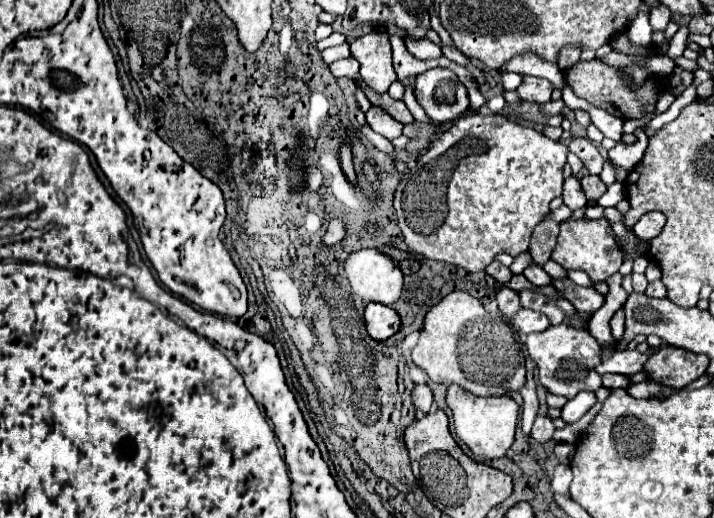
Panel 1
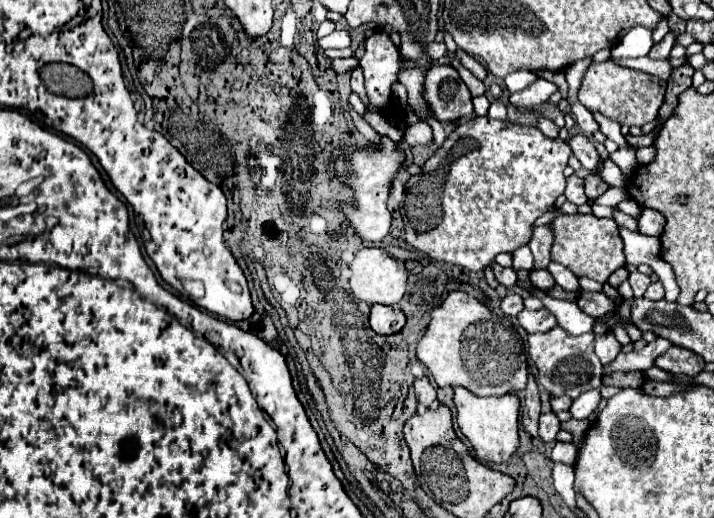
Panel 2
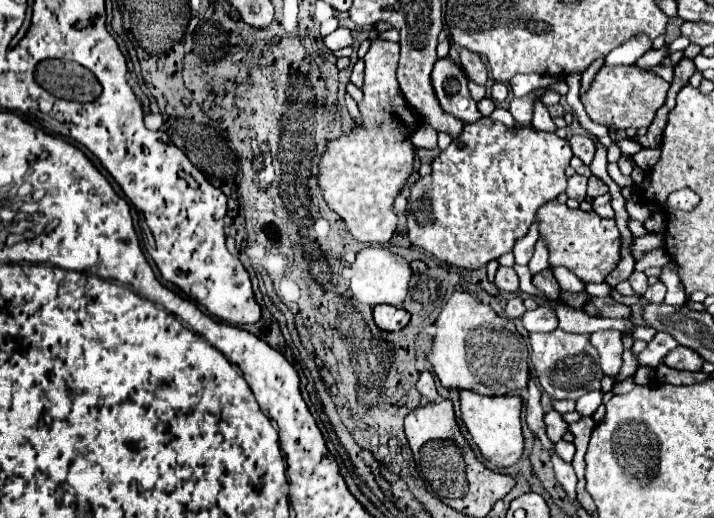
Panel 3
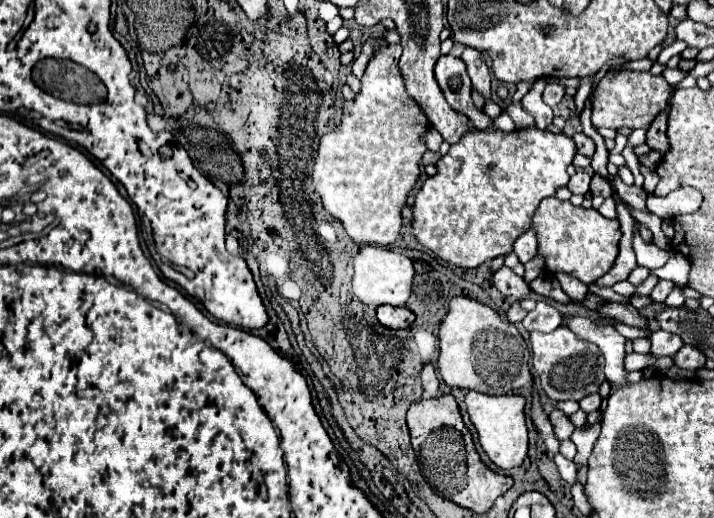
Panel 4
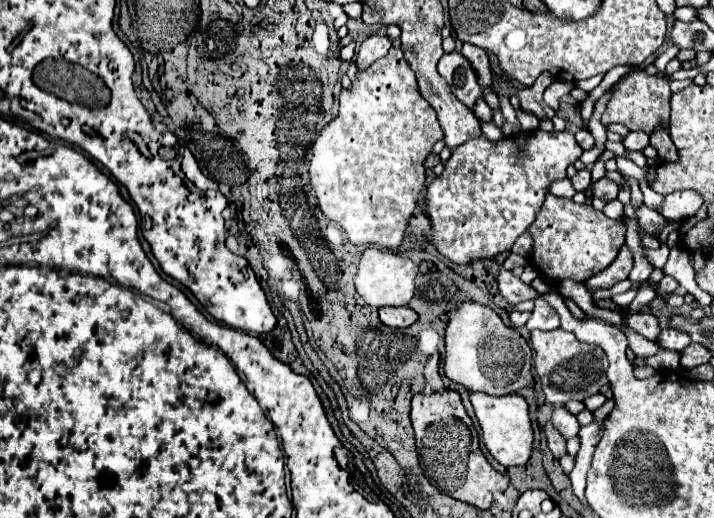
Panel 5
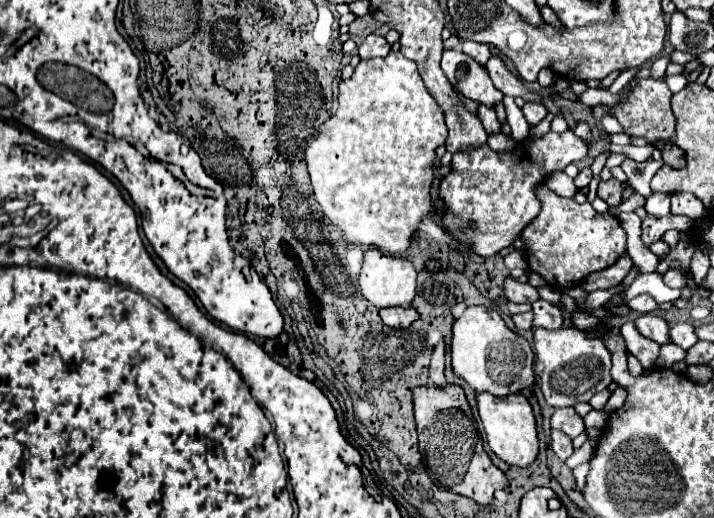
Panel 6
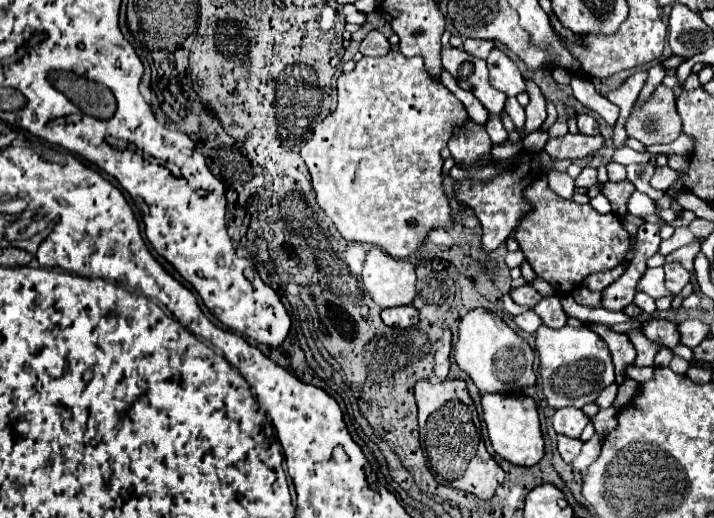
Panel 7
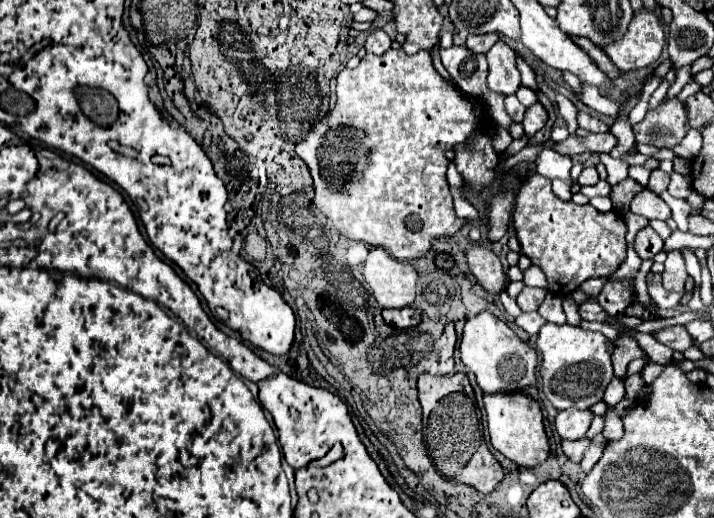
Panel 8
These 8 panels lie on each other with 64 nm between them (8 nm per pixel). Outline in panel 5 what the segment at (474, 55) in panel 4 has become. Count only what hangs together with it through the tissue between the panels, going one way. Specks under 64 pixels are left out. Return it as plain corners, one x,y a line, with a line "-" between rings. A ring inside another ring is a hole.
464,44
462,56
472,64
474,72
476,72
476,78
482,88
482,96
484,96
486,104
490,104
494,110
498,110
500,102
498,102
498,96
492,92
492,74
490,74
490,64
488,64
488,54
482,48

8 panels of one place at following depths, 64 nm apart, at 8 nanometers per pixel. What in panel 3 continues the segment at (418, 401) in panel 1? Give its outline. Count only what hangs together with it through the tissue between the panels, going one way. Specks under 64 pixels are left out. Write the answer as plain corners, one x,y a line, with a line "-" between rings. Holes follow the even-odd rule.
422,372
418,382
416,382
416,388
418,392
428,400
428,402
434,402
438,398
438,392
436,392
436,386
434,386
434,378
430,372

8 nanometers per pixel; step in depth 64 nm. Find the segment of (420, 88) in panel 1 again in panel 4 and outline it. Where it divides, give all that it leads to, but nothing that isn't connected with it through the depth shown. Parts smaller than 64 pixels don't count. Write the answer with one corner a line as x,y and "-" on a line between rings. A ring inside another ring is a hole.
450,54
440,56
434,68
434,76
440,88
444,88
444,98
448,100
448,104
452,104
456,112
468,116
474,128
484,130
492,124
492,120
472,104
472,98
470,98
472,82
466,72
466,64
460,58
454,58

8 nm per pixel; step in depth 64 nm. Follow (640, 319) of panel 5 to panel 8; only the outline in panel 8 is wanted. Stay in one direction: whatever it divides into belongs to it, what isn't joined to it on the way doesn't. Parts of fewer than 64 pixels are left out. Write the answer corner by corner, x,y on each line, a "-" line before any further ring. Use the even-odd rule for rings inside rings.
668,326
668,328
662,328
662,330
652,332
652,336
658,342
662,342
662,344
666,344
672,350
678,350
678,352
682,352
682,350
686,350
690,346
696,346
692,342
692,338
688,336
688,332
684,330
684,326

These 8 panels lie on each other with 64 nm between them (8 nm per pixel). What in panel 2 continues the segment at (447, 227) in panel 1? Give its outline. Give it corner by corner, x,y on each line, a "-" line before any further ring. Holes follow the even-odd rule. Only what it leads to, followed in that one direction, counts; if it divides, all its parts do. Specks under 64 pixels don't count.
472,116
468,118
464,124
458,124
454,126
454,130
446,136
444,144
422,164
422,170
426,170
424,174
418,174
418,176
410,176
410,180
406,182
406,200
404,200
404,238
406,242
414,248
414,250
420,250
424,252
426,256
430,256
432,260
438,260
438,262
450,262
450,264
456,264
456,266
462,266
466,270
484,270
486,266
490,266
496,258
496,254
500,252
514,252
516,248
524,246
530,242
532,238
532,226
536,222
538,216
542,216
544,212
548,212
554,204
554,200
564,192
564,186
566,186
566,178
564,178
564,168
568,166
568,158
570,158
572,150
570,146
560,140
560,138
548,138
544,136
538,128
532,128
532,126
520,126
520,124
512,124
512,122
504,122
504,120
492,120
488,116

